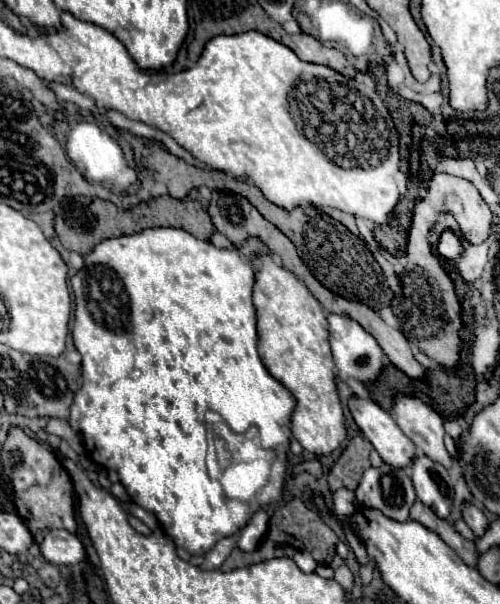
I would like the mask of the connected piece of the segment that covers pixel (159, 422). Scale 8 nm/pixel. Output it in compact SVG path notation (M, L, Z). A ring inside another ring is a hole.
M151 228L151 230L143 230L139 234L133 234L133 236L109 238L109 240L105 240L105 242L101 242L101 244L95 246L95 250L85 258L85 268L71 278L71 286L73 286L73 292L75 292L75 304L77 304L75 306L75 320L73 320L73 330L71 332L73 332L73 342L75 342L81 358L83 358L83 380L85 382L83 382L83 388L75 394L75 402L71 406L69 424L71 424L73 430L77 430L83 436L83 444L85 444L89 456L97 464L115 470L119 474L119 480L125 486L127 494L131 496L131 500L135 504L139 504L141 508L153 512L155 518L159 520L161 528L165 530L165 534L177 546L185 548L189 554L203 556L221 538L239 534L241 528L249 522L249 516L251 516L249 504L227 500L223 496L221 484L215 482L215 480L211 480L209 474L207 474L207 464L205 462L209 458L209 434L205 432L205 422L208 425L207 428L213 428L225 440L225 446L219 446L219 452L217 452L217 458L219 458L219 462L225 468L229 464L257 462L257 460L267 460L267 464L271 464L275 460L275 452L277 452L277 460L271 466L271 482L263 490L263 494L269 494L267 500L263 500L265 506L269 502L277 504L281 500L283 486L285 486L285 480L287 480L287 452L289 452L289 444L291 444L291 438L293 438L291 436L291 414L295 410L297 400L295 400L295 396L279 380L275 380L269 374L269 370L265 368L265 364L263 364L263 360L261 360L261 356L257 352L257 340L259 340L257 338L257 310L255 310L253 300L251 300L253 284L255 284L255 272L239 256L239 252L219 250L211 242L199 240L193 234L189 234L185 230L179 230L179 228ZM217 412L223 416L223 420L229 426L223 421L215 422L215 419L212 417Z

